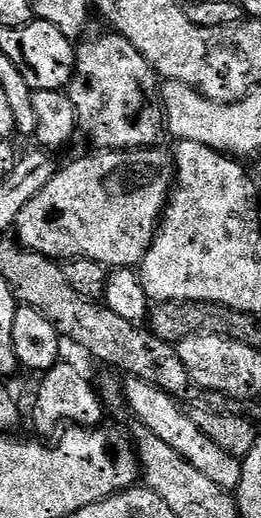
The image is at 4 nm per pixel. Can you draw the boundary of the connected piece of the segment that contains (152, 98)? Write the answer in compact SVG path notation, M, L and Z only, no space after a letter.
M109 32L110 34L102 34L99 38L87 37L85 41L79 45L76 50L76 57L74 59L74 75L70 77L70 84L68 87L68 93L72 100L72 108L76 112L78 117L78 124L81 133L86 133L90 137L91 147L97 148L99 151L103 150L145 150L147 148L154 148L159 145L158 142L164 135L164 111L160 105L159 90L160 79L157 74L154 73L154 69L144 60L144 56L140 56L140 52L136 52L136 48L132 48L132 44L127 38L122 37L117 32Z

